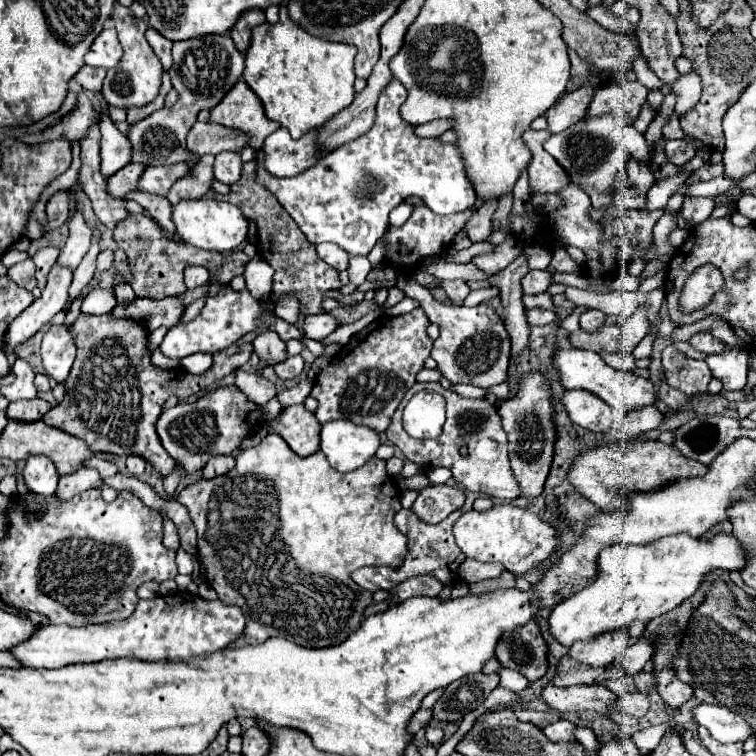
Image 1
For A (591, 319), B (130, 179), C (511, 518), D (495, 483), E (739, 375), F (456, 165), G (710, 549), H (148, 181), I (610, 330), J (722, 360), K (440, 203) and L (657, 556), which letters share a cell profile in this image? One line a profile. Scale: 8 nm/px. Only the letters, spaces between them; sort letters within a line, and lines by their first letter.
A
B
C
D
E J
F K
G L
H
I

